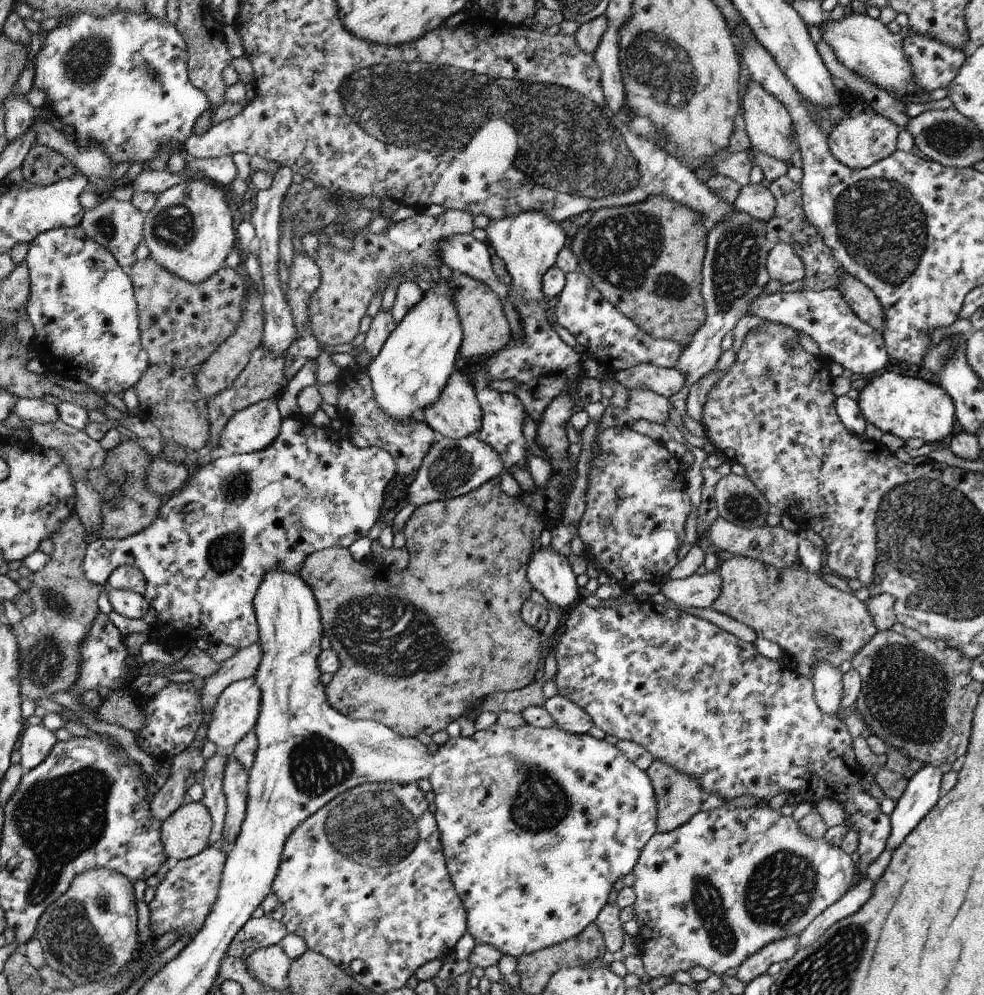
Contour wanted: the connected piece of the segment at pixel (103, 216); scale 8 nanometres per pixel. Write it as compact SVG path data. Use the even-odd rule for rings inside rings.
M108 195L98 201L92 209L88 209L86 216L80 223L84 233L96 243L101 244L111 252L122 264L125 271L129 271L137 261L134 251L144 238L143 230L146 215L136 208L130 201L118 201Z

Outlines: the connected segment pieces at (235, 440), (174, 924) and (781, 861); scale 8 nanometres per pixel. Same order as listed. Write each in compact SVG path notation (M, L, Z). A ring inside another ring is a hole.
M266 399L239 410L221 432L220 448L232 455L265 449L279 435L283 421L276 400Z
M208 846L202 853L178 861L176 866L166 873L150 903L152 936L157 938L175 932L180 936L178 940L183 936L190 936L192 941L195 934L206 925L206 920L214 909L219 890L222 888L226 860L226 854L219 846Z
M753 805L750 808L726 808L718 807L711 811L700 811L685 822L678 829L670 832L656 832L655 836L647 842L633 872L636 881L633 883L635 892L634 912L639 924L639 932L633 939L638 946L647 979L654 977L668 977L676 971L689 971L695 966L704 967L712 974L728 972L730 968L738 968L752 954L758 953L763 946L778 941L784 937L798 935L814 920L823 913L828 906L834 904L848 889L850 889L857 878L860 869L856 868L852 858L840 847L831 845L824 838L815 839L805 835L800 830L798 822L792 816L782 816L780 810L773 810L766 806Z

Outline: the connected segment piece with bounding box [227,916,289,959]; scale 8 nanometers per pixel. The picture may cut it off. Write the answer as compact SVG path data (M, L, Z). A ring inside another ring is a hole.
M266 916L251 919L234 938L227 956L246 959L258 948L278 945L288 933L281 920L269 919Z

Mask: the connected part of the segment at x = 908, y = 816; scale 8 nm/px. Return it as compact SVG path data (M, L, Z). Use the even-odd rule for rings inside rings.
M926 765L915 772L907 781L904 794L898 799L898 802L895 802L895 808L889 815L891 820L891 833L887 840L888 849L894 850L938 802L944 771L945 769L943 767Z

